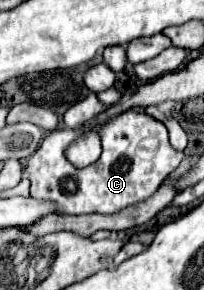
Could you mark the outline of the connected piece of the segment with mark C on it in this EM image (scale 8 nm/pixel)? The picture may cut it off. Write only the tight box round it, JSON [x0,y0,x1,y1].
[24,109,184,215]

